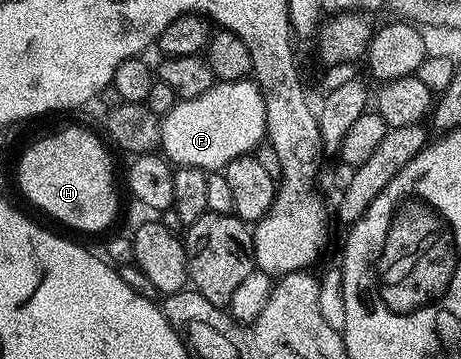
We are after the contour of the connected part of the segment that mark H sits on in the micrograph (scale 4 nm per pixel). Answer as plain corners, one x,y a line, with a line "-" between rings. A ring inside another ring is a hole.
61,129
58,133
49,133
46,137
39,138
34,145
27,146
25,154
21,157
21,162
17,165
17,185
21,188
22,195
35,208
42,209
47,216
54,217
55,220
62,221
63,224
70,225
73,229
82,229
85,233
97,233
100,229
107,228
117,217
117,177
113,174
113,157
109,154
110,146
104,140
102,141
89,129

